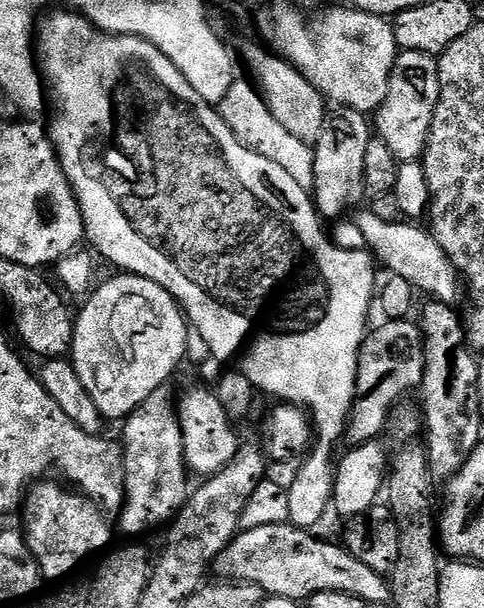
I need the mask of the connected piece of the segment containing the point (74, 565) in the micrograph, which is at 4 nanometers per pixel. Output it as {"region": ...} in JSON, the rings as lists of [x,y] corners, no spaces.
{"region":[[[36,481],[26,491],[21,502],[21,529],[37,560],[40,575],[44,579],[67,580],[72,577],[70,574],[74,570],[81,569],[94,554],[102,555],[111,546],[111,530],[107,527],[108,515],[86,494],[76,492],[66,485],[58,486],[55,482],[47,481]]]}

